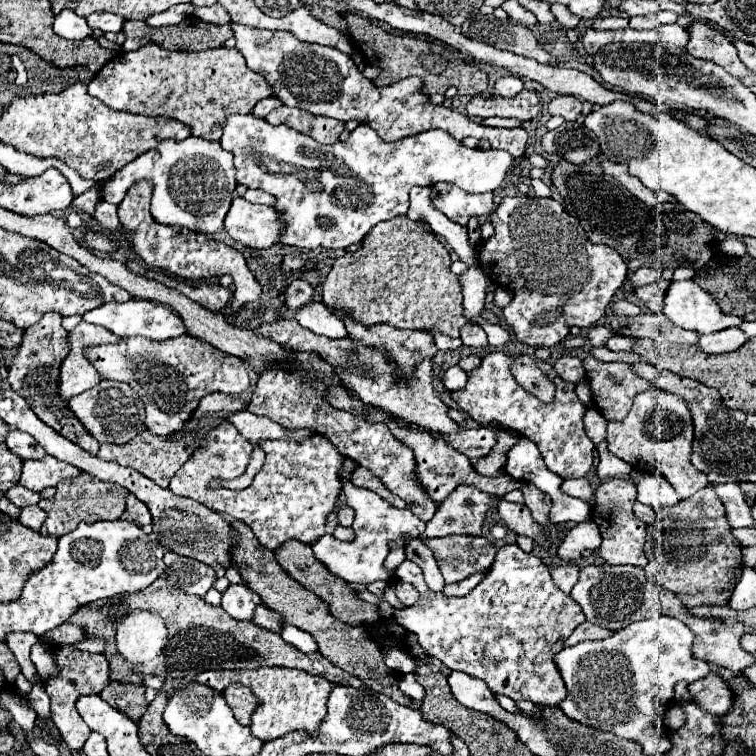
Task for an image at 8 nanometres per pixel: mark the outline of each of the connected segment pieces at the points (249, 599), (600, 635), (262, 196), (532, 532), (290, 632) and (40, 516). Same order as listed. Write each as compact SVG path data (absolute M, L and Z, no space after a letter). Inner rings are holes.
M231 585L223 593L221 607L237 621L251 621L255 605L259 605L259 595L253 593L247 585Z
M585 621L585 623L581 623L581 625L571 633L571 637L565 641L565 647L577 645L577 643L589 641L589 639L605 639L605 637L609 637L609 633L611 633L609 629L603 629L603 627L595 625L595 623Z
M247 189L243 197L245 197L247 201L251 201L251 203L261 203L261 205L273 205L273 203L275 203L273 197L269 197L267 193L263 193L263 191L259 191L259 189Z
M501 499L497 503L497 513L503 519L503 523L509 529L513 529L517 535L535 537L543 529L543 527L539 527L539 523L535 523L535 519L531 517L531 513L525 505L517 505L517 503L509 503L509 501Z
M283 623L283 627L281 627L281 637L283 637L285 643L297 647L297 649L303 651L303 653L315 653L315 651L317 651L315 639L313 639L311 635L307 635L307 631L297 629L295 625Z
M37 505L25 507L21 511L21 517L19 517L19 523L25 525L25 527L29 527L29 529L33 529L33 531L39 531L41 525L43 525L43 521L45 521L45 513Z

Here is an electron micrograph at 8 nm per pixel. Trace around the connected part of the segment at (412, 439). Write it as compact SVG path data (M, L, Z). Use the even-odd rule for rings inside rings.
M389 421L387 423L391 433L403 441L407 447L411 447L411 451L415 453L415 459L417 459L417 475L419 475L419 481L423 483L423 487L427 489L427 493L431 495L431 499L435 499L437 503L445 501L449 497L449 493L457 487L457 485L473 485L473 487L479 487L483 489L483 493L491 493L495 497L503 497L505 493L513 491L513 489L521 489L523 483L521 481L515 481L511 475L501 475L501 477L493 477L493 479L487 479L479 473L475 473L473 465L469 463L469 459L461 453L457 453L455 449L447 447L447 443L443 439L435 439L429 435L429 431L421 429L421 427L413 427L413 429L407 429L407 427L401 427L399 423L393 423Z

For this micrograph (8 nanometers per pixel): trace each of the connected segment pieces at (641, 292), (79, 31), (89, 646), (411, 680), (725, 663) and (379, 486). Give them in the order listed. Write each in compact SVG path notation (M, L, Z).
M663 277L657 279L655 283L651 285L643 285L643 287L637 287L635 295L639 297L639 301L643 301L653 313L663 313L663 297L665 297L665 291L667 291L667 285L669 281L665 281Z
M69 9L63 11L59 17L55 17L53 29L59 37L69 39L69 41L83 41L83 39L95 35L95 31L87 25L87 21L83 17L71 13Z
M85 639L77 645L73 645L75 649L85 649L85 651L93 651L93 653L103 653L105 651L105 641L103 639Z
M413 673L401 675L401 679L399 679L399 689L401 689L409 699L417 699L417 701L421 701L423 695L425 695L425 689L417 683L417 679L415 679Z
M689 615L689 629L693 629L695 635L695 647L691 647L691 651L697 659L715 663L733 673L743 671L755 661L755 657L741 647L739 625L727 629L719 625L719 621L705 621Z
M355 469L353 475L351 475L351 483L353 483L355 487L363 487L363 489L375 491L381 499L385 499L389 505L393 505L393 507L397 507L397 509L405 509L405 503L403 503L399 497L395 497L391 491L387 491L387 489L383 487L383 483L381 483L375 475L371 475L367 469Z

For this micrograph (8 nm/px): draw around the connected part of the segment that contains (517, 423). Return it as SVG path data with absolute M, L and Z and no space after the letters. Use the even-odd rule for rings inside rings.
M489 353L481 359L481 365L467 373L467 385L459 391L451 393L451 399L465 411L469 417L481 425L497 423L501 429L517 433L519 437L525 437L533 441L539 447L541 457L545 459L545 465L549 471L557 473L563 479L571 477L583 477L591 469L593 461L593 441L585 435L583 429L583 415L585 405L575 397L573 383L567 383L557 377L555 369L545 363L531 359L527 355L507 355L507 353ZM513 363L527 363L539 367L549 381L555 383L555 397L551 403L543 403L531 393L527 393L523 387L517 385L517 381L511 375Z

